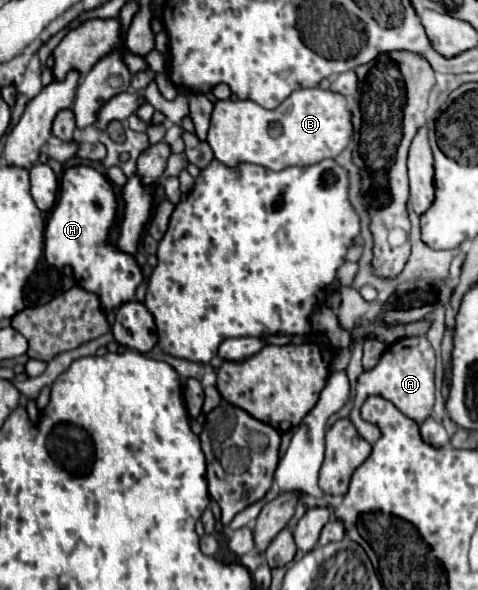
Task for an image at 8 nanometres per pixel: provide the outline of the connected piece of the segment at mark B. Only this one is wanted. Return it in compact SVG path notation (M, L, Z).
M325 89L293 91L277 109L267 111L253 101L215 101L207 143L215 159L235 169L241 163L281 171L293 165L313 165L337 157L351 141L351 121L343 95Z

